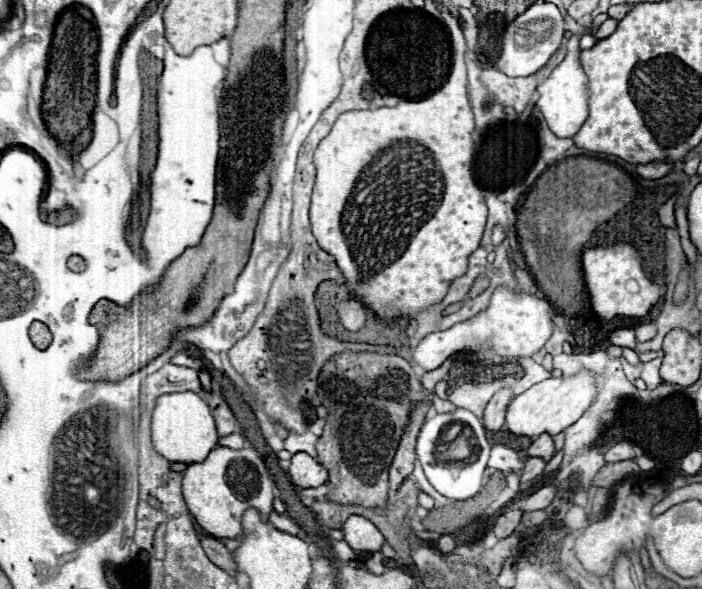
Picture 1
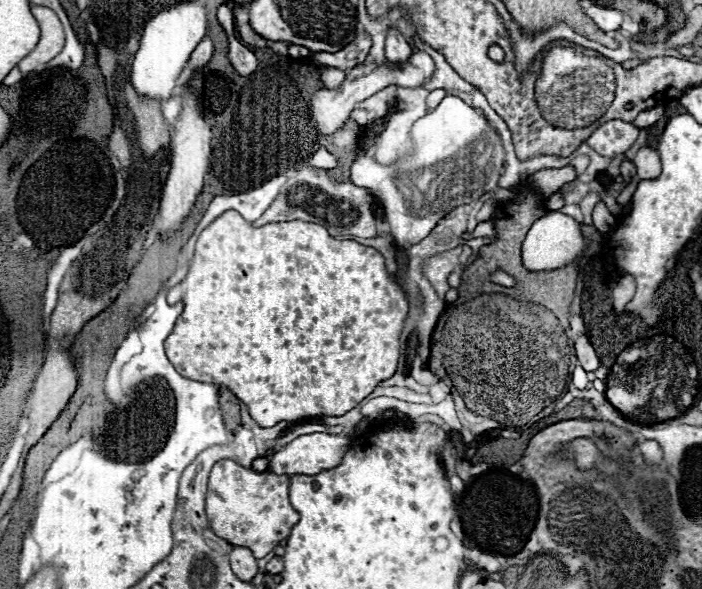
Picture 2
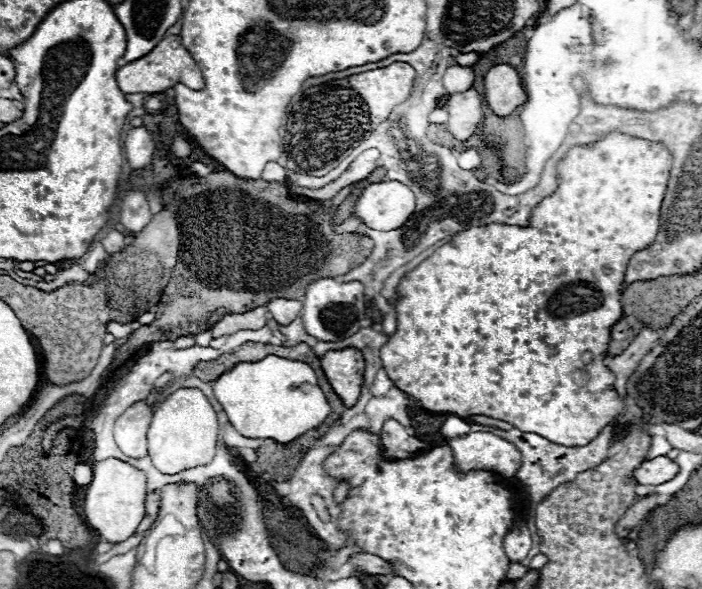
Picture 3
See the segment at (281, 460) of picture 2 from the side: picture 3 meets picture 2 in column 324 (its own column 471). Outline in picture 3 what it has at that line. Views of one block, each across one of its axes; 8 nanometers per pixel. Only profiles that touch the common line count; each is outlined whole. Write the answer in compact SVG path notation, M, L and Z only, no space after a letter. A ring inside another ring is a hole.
M470 432L468 436L460 436L460 438L450 440L450 446L454 452L454 462L460 472L470 472L474 468L486 468L490 472L510 478L522 466L520 450L514 444L510 444L508 440L494 436L492 432Z

